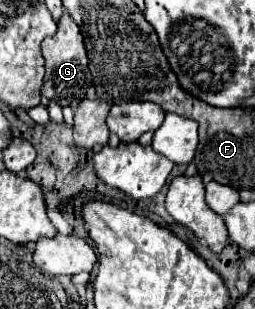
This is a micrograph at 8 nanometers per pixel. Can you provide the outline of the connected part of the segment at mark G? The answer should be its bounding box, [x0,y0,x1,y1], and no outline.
[42,16,92,108]

